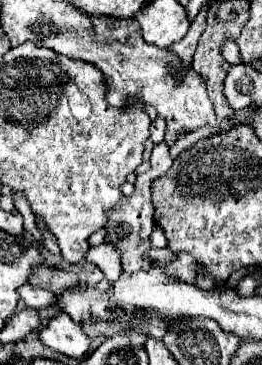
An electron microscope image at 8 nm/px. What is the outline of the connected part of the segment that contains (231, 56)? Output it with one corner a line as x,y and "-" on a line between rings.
228,41
221,47
221,55
231,65
241,63
241,51
239,51
239,45
234,41

